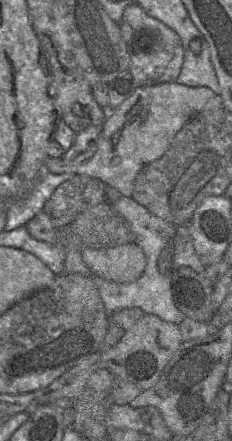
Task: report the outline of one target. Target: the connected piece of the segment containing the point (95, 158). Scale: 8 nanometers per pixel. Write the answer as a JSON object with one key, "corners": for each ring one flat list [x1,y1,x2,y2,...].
{"corners":[[177,82,137,87,118,108,108,111,92,147,70,161,61,157,47,159,46,168,52,174,73,173,96,178,130,197,140,170,159,159,177,132,214,97,216,94,208,87,189,87]]}

